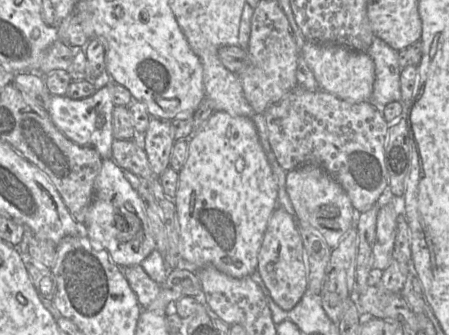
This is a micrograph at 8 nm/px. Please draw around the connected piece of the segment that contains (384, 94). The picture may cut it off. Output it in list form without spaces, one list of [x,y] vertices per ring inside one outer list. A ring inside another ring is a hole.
[[[374,36],[366,51],[375,66],[375,80],[371,100],[379,107],[401,101],[398,53],[379,37]]]

